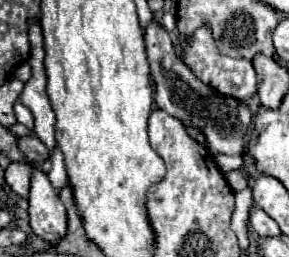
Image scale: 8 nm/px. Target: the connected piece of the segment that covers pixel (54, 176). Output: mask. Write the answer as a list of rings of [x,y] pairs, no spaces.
[[[58,146],[52,150],[50,160],[52,160],[52,170],[48,174],[50,182],[52,182],[54,188],[62,188],[68,182],[68,176],[66,176],[66,168],[64,168],[64,156],[62,156]]]

